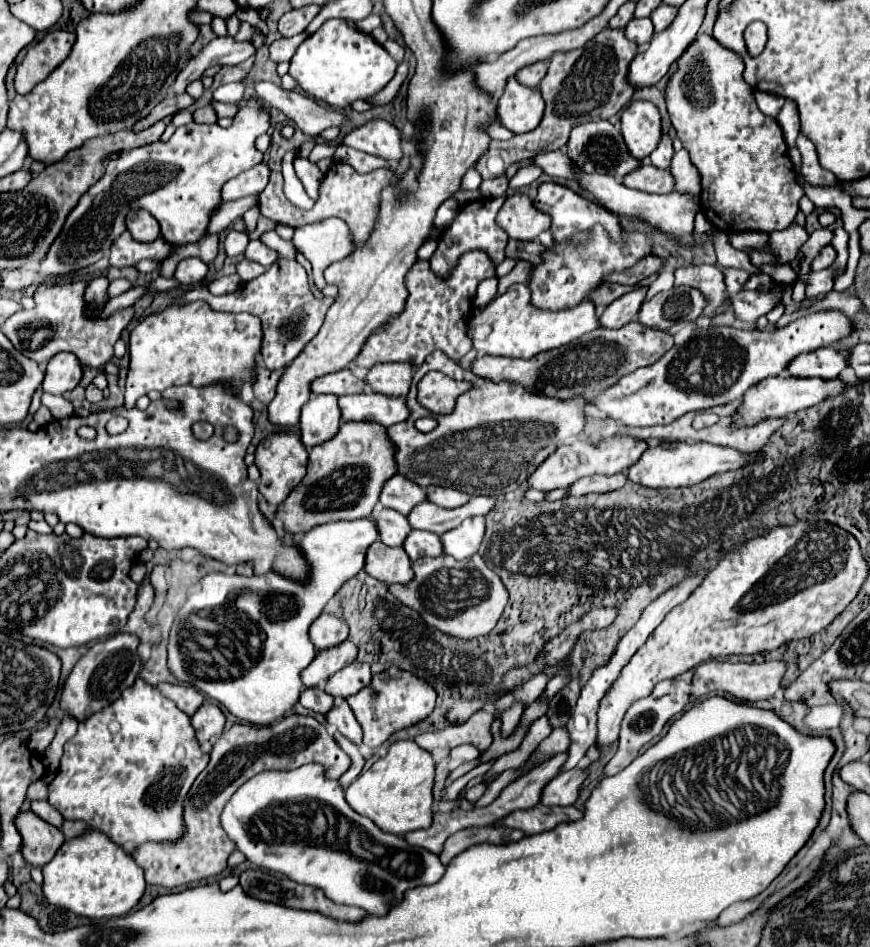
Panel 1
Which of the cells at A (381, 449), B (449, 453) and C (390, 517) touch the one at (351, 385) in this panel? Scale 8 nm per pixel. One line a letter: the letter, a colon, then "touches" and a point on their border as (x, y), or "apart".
A: apart
B: apart
C: apart

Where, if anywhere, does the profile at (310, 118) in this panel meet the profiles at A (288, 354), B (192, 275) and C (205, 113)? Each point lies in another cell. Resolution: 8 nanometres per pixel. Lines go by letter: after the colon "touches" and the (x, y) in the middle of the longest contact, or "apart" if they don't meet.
A: apart
B: apart
C: apart

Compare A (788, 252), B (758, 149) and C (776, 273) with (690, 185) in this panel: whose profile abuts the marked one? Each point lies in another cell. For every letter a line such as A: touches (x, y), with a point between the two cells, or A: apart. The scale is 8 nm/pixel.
A: apart
B: touches (697, 170)
C: apart

